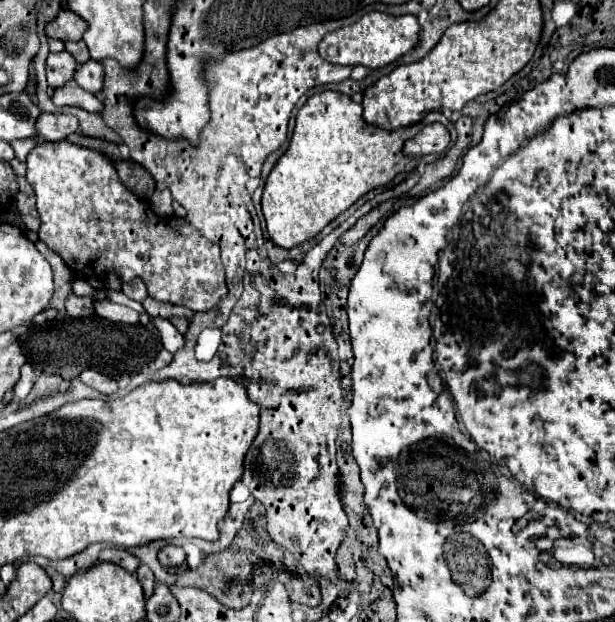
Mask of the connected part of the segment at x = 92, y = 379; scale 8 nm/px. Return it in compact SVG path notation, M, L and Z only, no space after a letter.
M86 369L86 371L82 371L80 379L82 379L88 387L92 387L92 389L104 393L104 395L110 395L110 393L114 393L114 391L118 389L118 385L116 385L114 379L108 379L106 375L96 373L94 369Z

